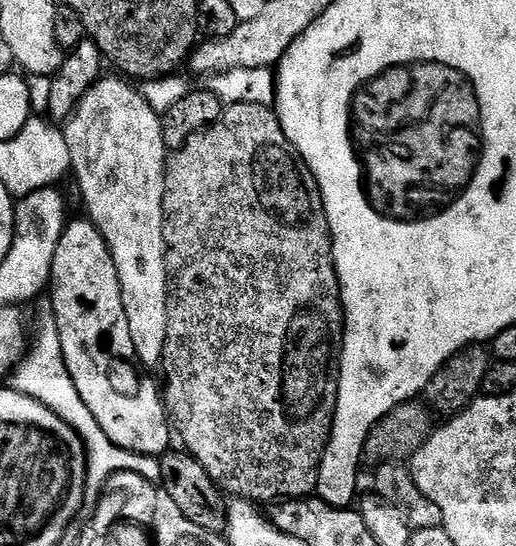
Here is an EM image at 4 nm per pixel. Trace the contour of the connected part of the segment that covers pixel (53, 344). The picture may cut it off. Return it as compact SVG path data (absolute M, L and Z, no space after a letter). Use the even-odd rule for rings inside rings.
M44 310L40 321L37 324L35 321L30 347L25 351L24 358L16 367L16 371L12 373L10 386L15 392L26 394L42 402L42 406L54 410L54 414L58 414L62 422L69 424L79 434L84 443L84 451L88 453L89 489L95 490L100 487L103 489L113 476L122 472L130 472L133 476L141 476L153 482L159 481L159 459L154 456L140 456L137 452L127 452L114 442L110 442L110 438L106 438L106 430L98 426L98 418L90 414L90 406L82 402L82 394L78 394L78 386L74 386L74 378L70 378L70 370L66 370L62 342L58 338L56 315L51 310Z

